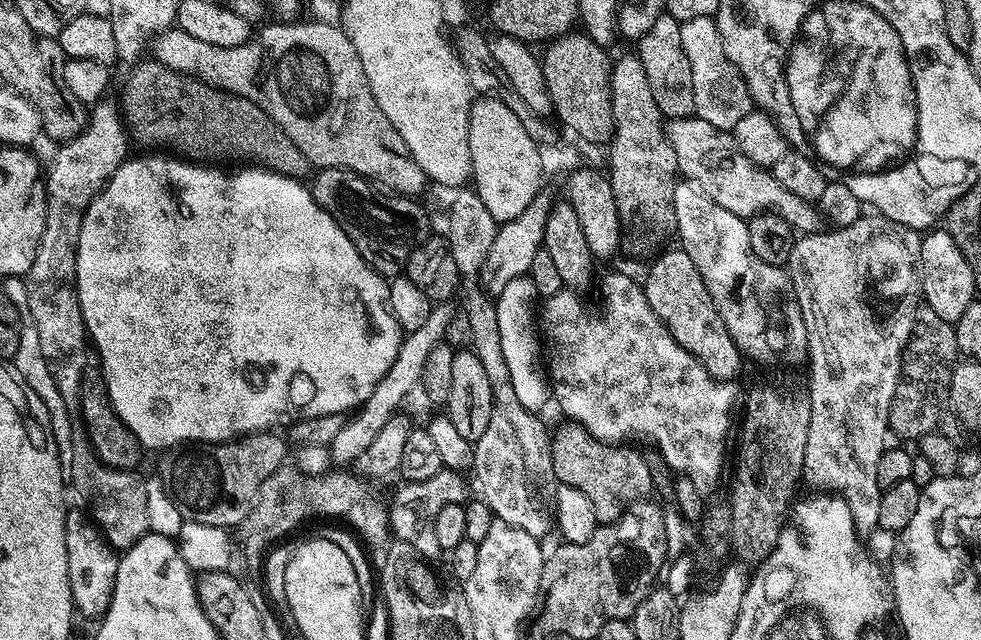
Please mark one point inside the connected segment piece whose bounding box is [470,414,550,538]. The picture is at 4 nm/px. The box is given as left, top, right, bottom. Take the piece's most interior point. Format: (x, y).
(501, 477)

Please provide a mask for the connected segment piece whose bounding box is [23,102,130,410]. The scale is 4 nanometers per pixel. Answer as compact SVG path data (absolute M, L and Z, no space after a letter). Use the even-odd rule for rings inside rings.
M100 102L91 109L88 125L74 137L73 140L63 141L57 147L54 158L46 168L46 187L48 190L48 205L46 206L46 230L42 230L42 242L38 242L38 254L34 254L34 266L30 266L28 275L23 277L26 288L26 301L30 306L30 315L34 320L34 327L38 330L39 345L42 346L42 356L46 360L46 365L49 366L50 376L54 378L54 383L57 387L57 392L62 396L62 400L68 409L76 410L80 406L80 383L82 382L82 374L86 365L89 363L88 352L90 356L90 341L84 331L84 319L82 318L82 310L78 302L78 294L76 293L76 247L78 246L78 234L82 230L82 218L86 214L86 210L90 206L90 202L100 191L108 184L108 179L114 174L114 170L118 170L118 166L124 163L129 155L128 144L130 145L130 137L125 129L122 118L115 107L112 108L108 102Z

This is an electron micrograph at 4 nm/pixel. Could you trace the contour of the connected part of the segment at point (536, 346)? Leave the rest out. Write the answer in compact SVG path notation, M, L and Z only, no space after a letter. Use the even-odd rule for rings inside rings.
M528 275L506 282L506 286L495 293L494 303L498 314L498 334L502 337L502 354L506 357L506 367L510 369L514 394L526 410L543 413L543 408L550 404L550 381L542 363L542 337L537 328L538 297L534 282Z

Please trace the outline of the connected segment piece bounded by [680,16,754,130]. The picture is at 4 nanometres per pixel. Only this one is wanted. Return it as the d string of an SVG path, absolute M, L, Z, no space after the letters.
M710 16L690 18L681 23L680 29L682 50L686 50L690 74L694 78L695 115L710 122L710 126L735 130L738 122L742 122L746 114L754 111L754 101L742 74L732 65L730 58L726 56L726 50L722 48L722 38L715 19Z

